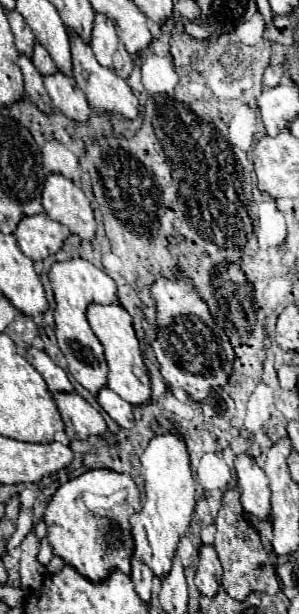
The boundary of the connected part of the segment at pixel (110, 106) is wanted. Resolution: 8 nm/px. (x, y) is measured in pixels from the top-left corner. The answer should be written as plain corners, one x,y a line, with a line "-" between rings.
67,29
67,35
69,35
69,41
71,41
73,77
75,77
75,83
79,85
79,89
85,93
89,105
97,113
121,113
129,119
135,119
139,115
139,101
133,95
133,91
129,89
129,85
125,83
125,79
121,79
113,69
99,65
99,61
95,59
95,55
91,51
91,45
87,41
83,41
77,33
71,33
71,29

